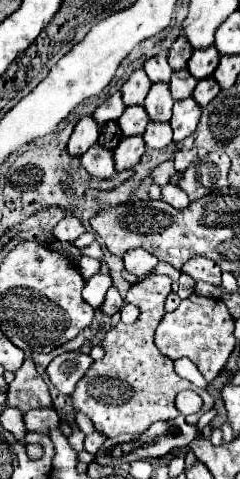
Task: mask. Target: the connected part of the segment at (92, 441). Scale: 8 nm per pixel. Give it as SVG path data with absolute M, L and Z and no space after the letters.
M91 432L91 434L85 436L85 446L83 446L83 448L85 448L89 454L95 454L103 442L105 442L105 436L103 436L103 434Z

